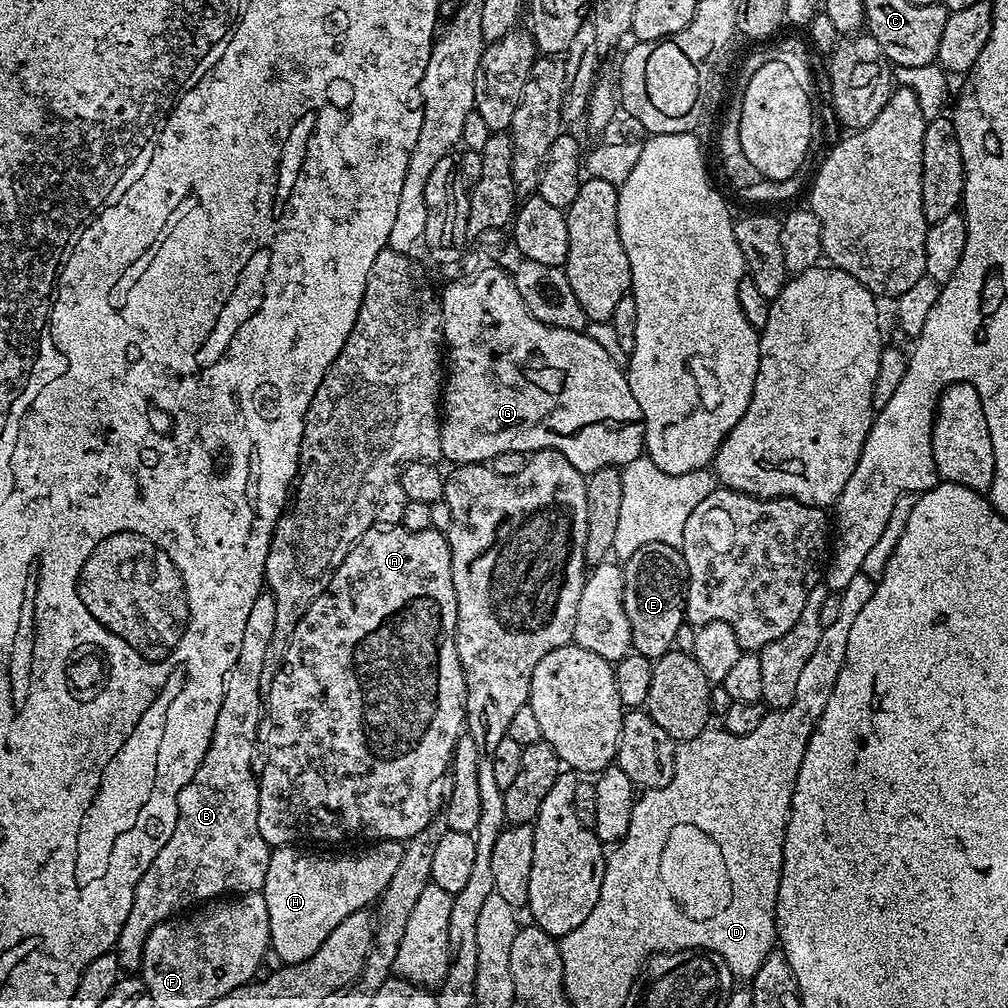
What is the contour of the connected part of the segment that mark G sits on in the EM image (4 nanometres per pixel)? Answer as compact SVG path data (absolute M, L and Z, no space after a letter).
M497 266L486 270L482 274L465 279L465 284L452 284L440 296L440 309L444 312L444 342L446 345L446 383L442 388L442 419L440 421L440 441L442 442L442 450L444 451L443 459L445 461L452 460L453 465L458 464L482 464L491 462L496 455L506 454L508 451L520 451L527 454L537 452L540 448L553 448L562 454L566 454L570 466L574 466L579 472L585 474L598 470L599 468L607 468L609 466L623 466L634 462L644 452L644 421L642 420L642 410L638 406L638 398L634 398L634 390L630 390L630 382L628 381L625 369L614 362L614 358L610 358L610 354L606 354L606 350L602 350L602 346L598 346L598 342L594 342L594 338L588 336L587 331L575 332L574 330L562 330L561 328L551 328L542 322L538 322L538 318L534 318L530 314L530 310L526 306L526 302L522 302L522 294L518 294L518 286L512 280L511 275L502 270L503 267Z

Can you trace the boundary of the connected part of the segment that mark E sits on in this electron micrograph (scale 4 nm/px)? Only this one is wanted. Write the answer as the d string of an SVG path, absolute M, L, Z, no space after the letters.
M651 544L634 550L634 554L622 564L624 570L624 605L626 616L630 618L632 646L634 651L655 662L659 656L673 651L676 635L680 627L685 627L684 598L688 590L688 571L684 553L674 546Z

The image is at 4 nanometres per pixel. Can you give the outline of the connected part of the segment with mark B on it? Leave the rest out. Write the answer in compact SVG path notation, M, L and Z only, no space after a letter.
M264 590L258 598L254 598L250 618L246 618L246 630L242 633L242 650L238 650L238 662L234 662L224 683L222 706L218 710L218 722L214 722L214 734L206 750L206 758L202 758L202 766L198 766L194 778L190 778L182 794L178 794L178 822L174 826L174 834L170 834L170 842L166 842L166 846L158 850L158 858L154 858L150 870L146 870L146 874L142 874L136 884L130 914L126 914L126 922L120 928L120 937L116 939L114 949L121 969L139 969L144 943L156 924L173 919L177 914L191 909L197 902L215 900L223 897L225 893L243 894L263 889L266 866L270 866L272 853L262 834L258 834L260 785L254 768L252 772L252 747L256 744L256 731L259 728L261 731L262 728L262 689L266 684L264 663L266 646L270 646L270 637L273 634L274 598L271 592Z

